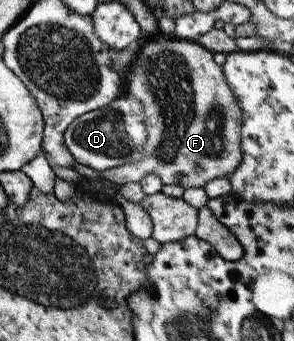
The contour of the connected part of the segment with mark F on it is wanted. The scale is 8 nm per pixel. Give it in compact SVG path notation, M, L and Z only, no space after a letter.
M147 39L132 61L125 82L125 94L133 96L139 100L143 106L143 122L145 123L145 130L147 132L147 141L145 141L145 145L143 145L144 158L139 162L132 162L131 164L125 164L121 167L98 171L100 176L119 185L124 185L127 184L127 182L139 183L141 178L147 176L147 174L155 173L162 180L164 185L180 184L185 189L193 187L201 188L204 184L207 184L209 180L228 177L239 164L241 164L243 154L241 149L241 128L243 126L244 117L229 84L227 84L227 80L224 78L222 68L217 66L215 61L213 61L213 55L214 53L212 51L201 46L199 43L192 42L192 40Z

